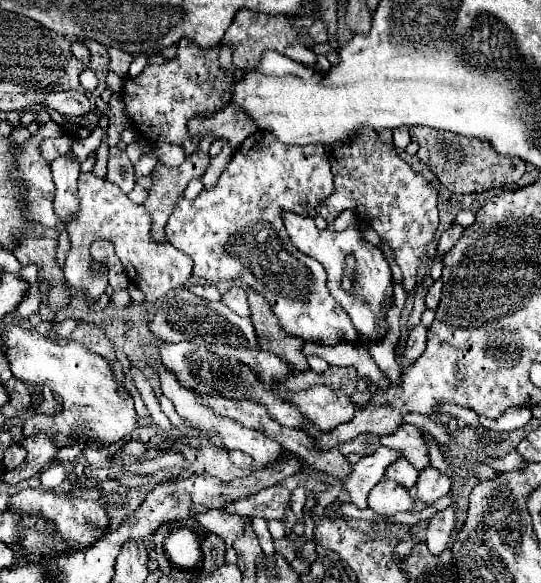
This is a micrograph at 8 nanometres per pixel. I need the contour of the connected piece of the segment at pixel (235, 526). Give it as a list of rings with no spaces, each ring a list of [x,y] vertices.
[[[209,509],[207,513],[199,513],[199,517],[195,517],[195,519],[209,533],[219,535],[227,545],[233,545],[235,537],[239,537],[245,527],[243,517],[229,515],[223,509]]]

